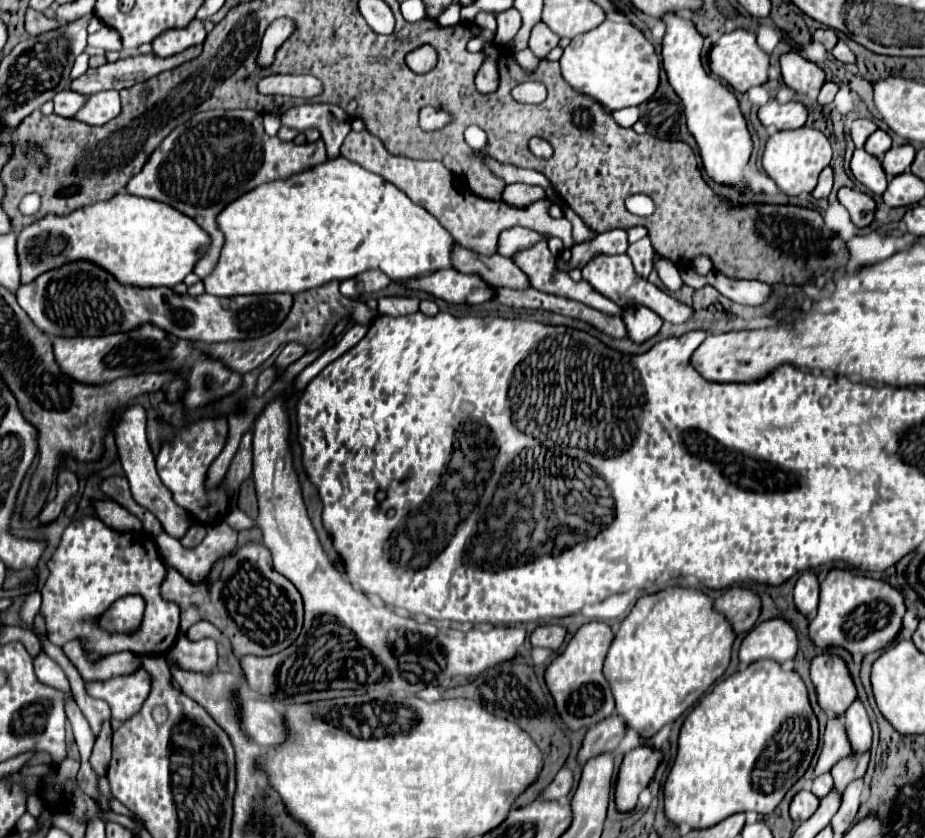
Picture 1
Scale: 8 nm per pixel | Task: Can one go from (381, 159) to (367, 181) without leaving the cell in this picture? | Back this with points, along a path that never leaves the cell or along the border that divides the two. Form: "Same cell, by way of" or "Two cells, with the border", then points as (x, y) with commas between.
Two cells, with the border (340, 155), (397, 186), (415, 204), (423, 206), (437, 220)

